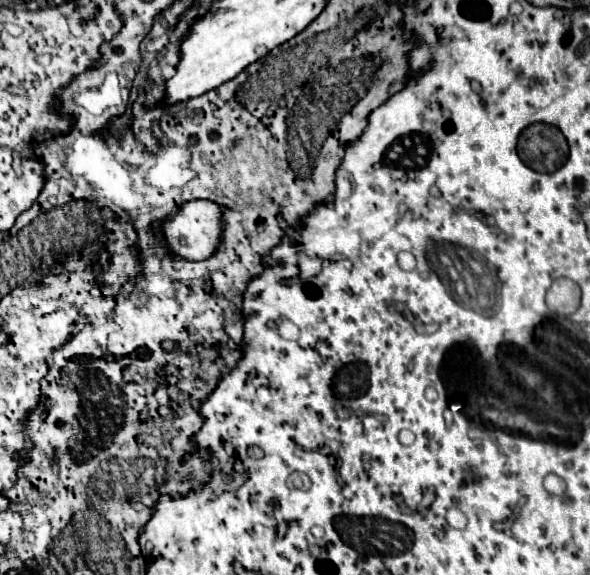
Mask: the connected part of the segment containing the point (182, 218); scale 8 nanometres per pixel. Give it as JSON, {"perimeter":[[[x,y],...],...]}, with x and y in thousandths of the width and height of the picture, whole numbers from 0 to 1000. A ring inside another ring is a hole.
{"perimeter":[[[325,350],[325,353],[315,353],[312,360],[305,360],[298,377],[278,391],[278,409],[285,412],[295,440],[319,454],[346,454],[346,450],[359,447],[376,423],[380,367],[383,363],[363,350]]]}

